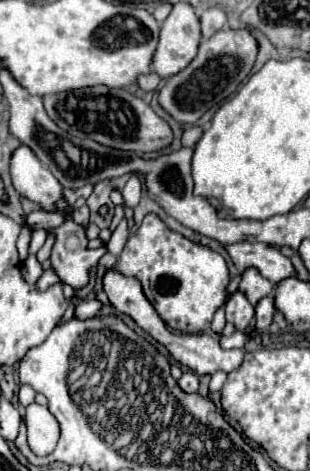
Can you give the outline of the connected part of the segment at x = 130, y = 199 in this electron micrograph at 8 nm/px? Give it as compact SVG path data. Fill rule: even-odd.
M131 175L127 185L121 189L123 193L123 205L125 207L135 207L139 203L139 197L141 197L141 181L137 175Z

